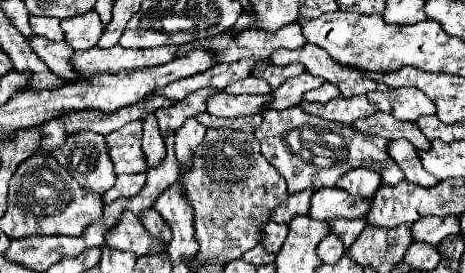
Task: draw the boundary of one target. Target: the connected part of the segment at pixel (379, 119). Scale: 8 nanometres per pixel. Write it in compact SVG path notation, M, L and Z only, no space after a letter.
M376 111L370 117L358 119L352 127L358 129L358 131L362 131L362 133L368 133L368 135L386 137L388 141L406 139L406 141L410 141L420 151L426 151L432 145L432 141L426 139L426 135L418 129L416 123L398 121L398 119L394 119L394 117L390 117L388 113L382 113L382 111Z

